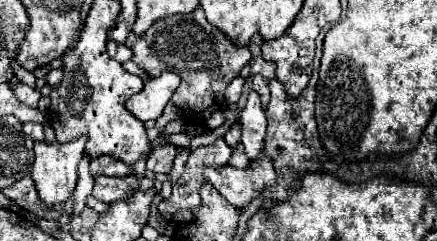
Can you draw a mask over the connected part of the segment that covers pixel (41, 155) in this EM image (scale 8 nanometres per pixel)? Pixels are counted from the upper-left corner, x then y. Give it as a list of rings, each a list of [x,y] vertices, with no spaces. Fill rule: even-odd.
[[[78,138],[68,144],[34,144],[32,180],[40,200],[52,208],[68,200],[76,186],[76,166],[84,156],[86,138]]]

